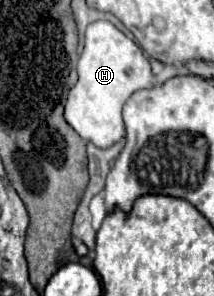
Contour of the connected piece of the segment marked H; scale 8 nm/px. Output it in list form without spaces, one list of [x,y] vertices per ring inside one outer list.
[[[95,21],[87,27],[85,47],[77,63],[79,81],[69,91],[65,103],[65,121],[95,147],[109,147],[125,135],[121,107],[133,91],[153,85],[153,73],[141,47],[123,35],[109,21]]]

